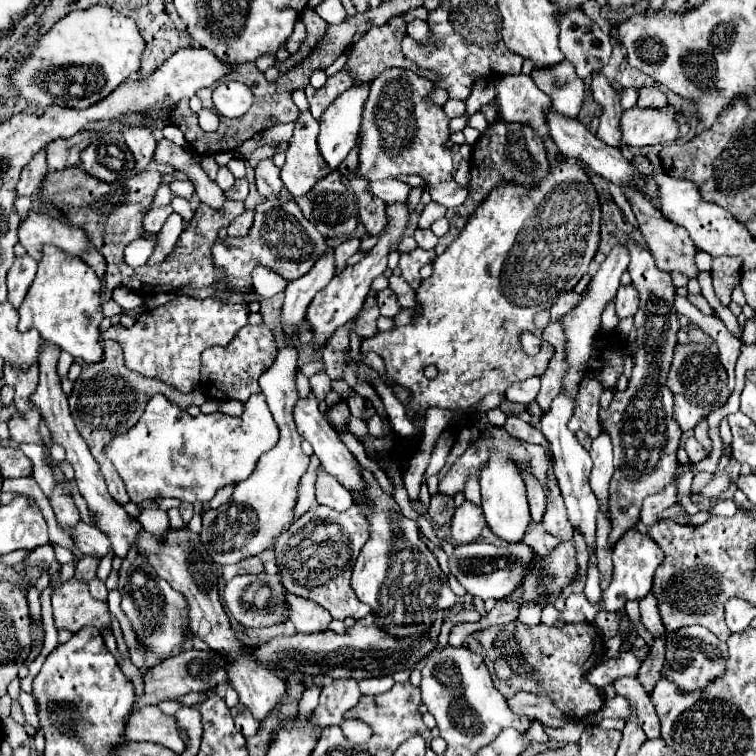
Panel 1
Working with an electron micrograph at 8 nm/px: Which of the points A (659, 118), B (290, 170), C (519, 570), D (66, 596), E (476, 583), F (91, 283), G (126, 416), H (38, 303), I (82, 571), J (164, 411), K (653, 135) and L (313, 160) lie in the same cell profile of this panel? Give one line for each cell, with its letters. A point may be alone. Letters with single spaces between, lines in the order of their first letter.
A K
B L
C E
D
F H
G
I
J

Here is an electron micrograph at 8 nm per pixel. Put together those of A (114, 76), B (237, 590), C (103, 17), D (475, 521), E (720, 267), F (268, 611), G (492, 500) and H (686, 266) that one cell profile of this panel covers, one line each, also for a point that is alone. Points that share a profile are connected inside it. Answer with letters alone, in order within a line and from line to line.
A C
B F
D
E
G
H

